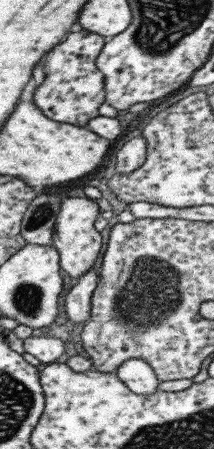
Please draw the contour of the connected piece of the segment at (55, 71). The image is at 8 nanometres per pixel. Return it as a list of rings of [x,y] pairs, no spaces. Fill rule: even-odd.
[[[82,29],[69,33],[44,56],[45,77],[42,84],[35,88],[31,101],[46,117],[56,122],[86,127],[92,118],[99,115],[98,109],[106,103],[106,83],[104,74],[96,67],[96,60],[107,42],[108,38]]]

